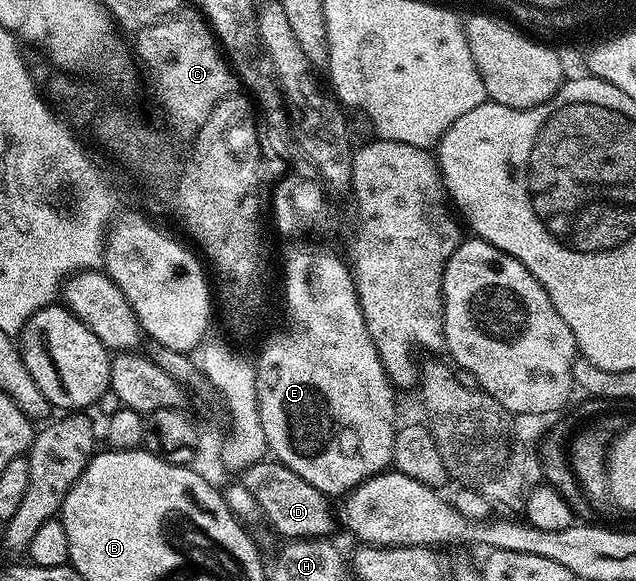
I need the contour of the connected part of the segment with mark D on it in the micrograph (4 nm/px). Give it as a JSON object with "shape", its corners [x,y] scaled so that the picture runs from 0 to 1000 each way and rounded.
{"shape":[[[414,790],[382,809],[379,824],[426,904],[451,929],[513,928],[528,910],[520,857],[473,824],[453,802],[431,790]]]}

